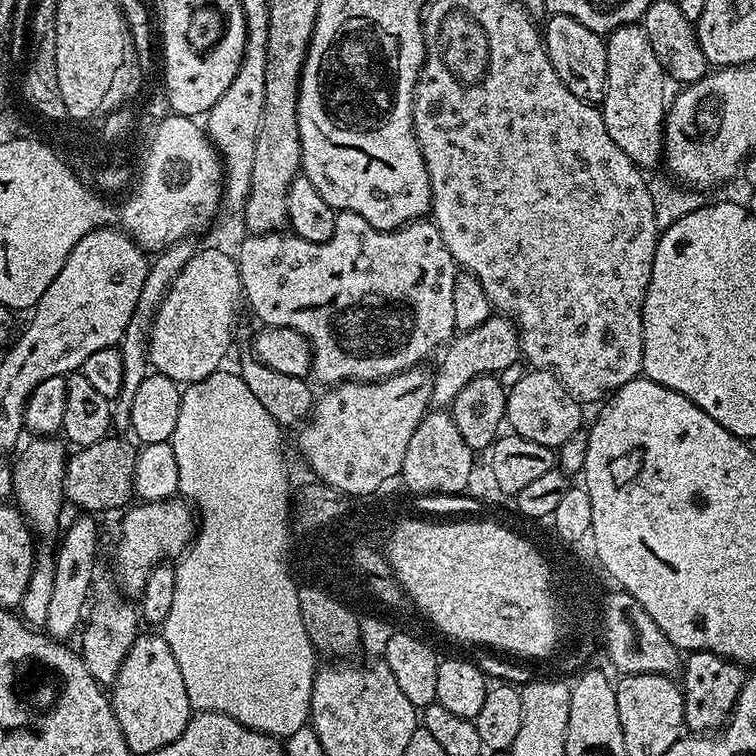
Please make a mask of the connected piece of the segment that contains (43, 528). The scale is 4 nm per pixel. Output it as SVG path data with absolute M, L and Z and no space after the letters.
M32 438L29 441L28 445L25 443L19 449L21 452L16 464L11 465L14 478L14 490L12 491L14 504L24 515L33 533L40 535L41 532L42 535L48 536L56 527L57 529L61 527L60 511L66 508L64 479L69 453L64 452L65 445L56 438Z

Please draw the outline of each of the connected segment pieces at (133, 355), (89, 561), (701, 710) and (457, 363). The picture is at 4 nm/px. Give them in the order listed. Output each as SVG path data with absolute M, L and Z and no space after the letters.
M191 239L179 240L177 244L171 244L169 248L155 253L151 257L146 282L142 282L142 294L138 294L138 306L134 306L134 314L130 314L130 322L118 345L122 354L122 390L112 401L112 426L117 433L124 434L131 429L130 406L134 406L134 394L137 392L138 386L142 386L142 382L150 375L148 343L154 326L154 318L166 298L168 287L172 285L174 278L178 278L182 266L186 266L186 262L190 262L194 251L192 243Z
M80 514L77 517L68 529L63 529L65 532L60 540L60 549L54 552L54 587L44 623L48 635L61 642L71 641L71 636L73 635L73 639L77 635L85 619L86 609L94 592L94 581L98 576L96 551L100 548L100 528L92 521L95 519L91 515Z
M710 651L691 652L687 655L680 674L684 693L684 723L692 732L715 731L728 719L745 681L743 667Z
M493 314L480 326L461 332L443 349L439 357L440 365L434 368L432 378L432 404L444 410L458 398L458 390L479 376L495 376L504 374L507 368L521 359L520 330L503 314Z

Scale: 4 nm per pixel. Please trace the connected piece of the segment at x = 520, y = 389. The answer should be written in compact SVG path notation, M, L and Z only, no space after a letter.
M528 370L528 373L507 389L508 415L506 424L515 435L526 438L530 442L538 442L538 446L546 446L558 450L570 434L581 431L580 408L573 397L568 395L560 379L552 372Z

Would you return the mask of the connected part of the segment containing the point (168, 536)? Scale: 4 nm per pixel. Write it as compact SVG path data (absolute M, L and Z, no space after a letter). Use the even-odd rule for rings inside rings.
M180 498L136 502L124 514L124 533L116 544L114 580L125 596L136 598L144 591L156 565L171 561L171 556L179 557L187 549L198 531L198 524L193 509Z

